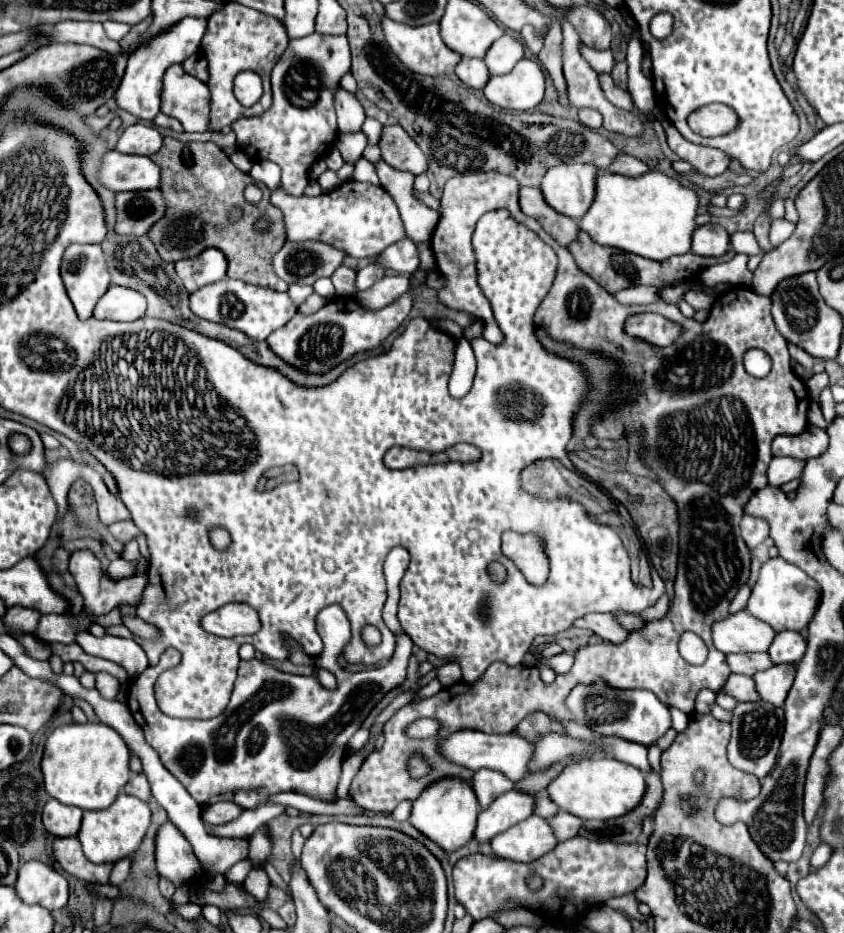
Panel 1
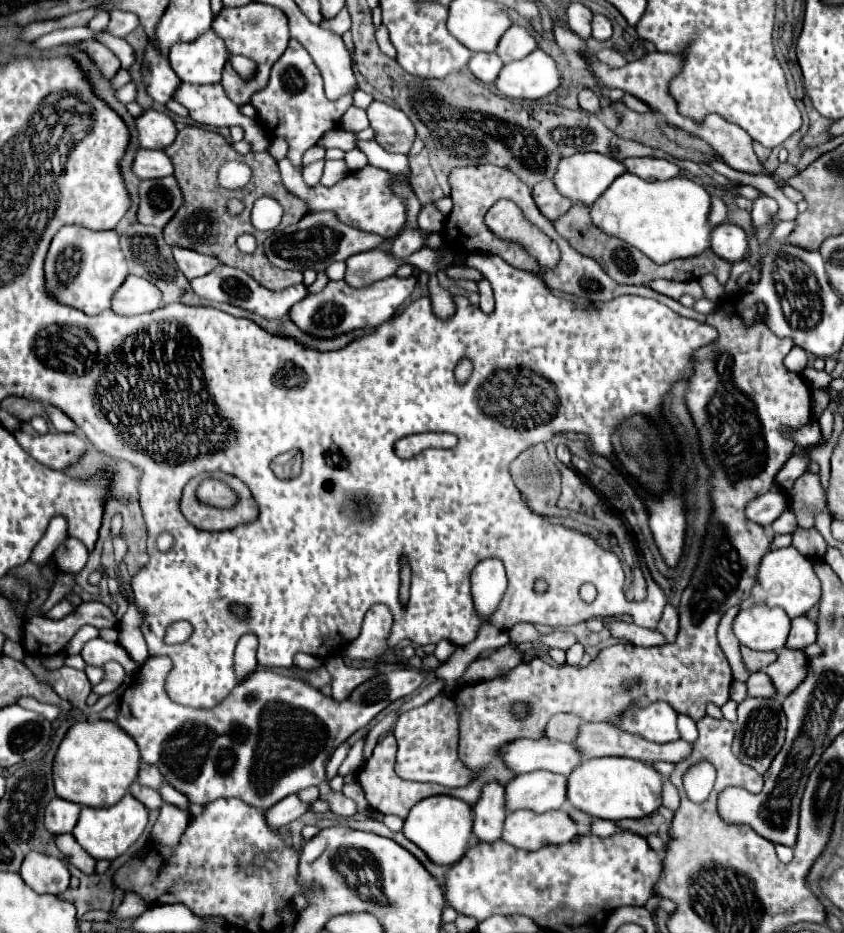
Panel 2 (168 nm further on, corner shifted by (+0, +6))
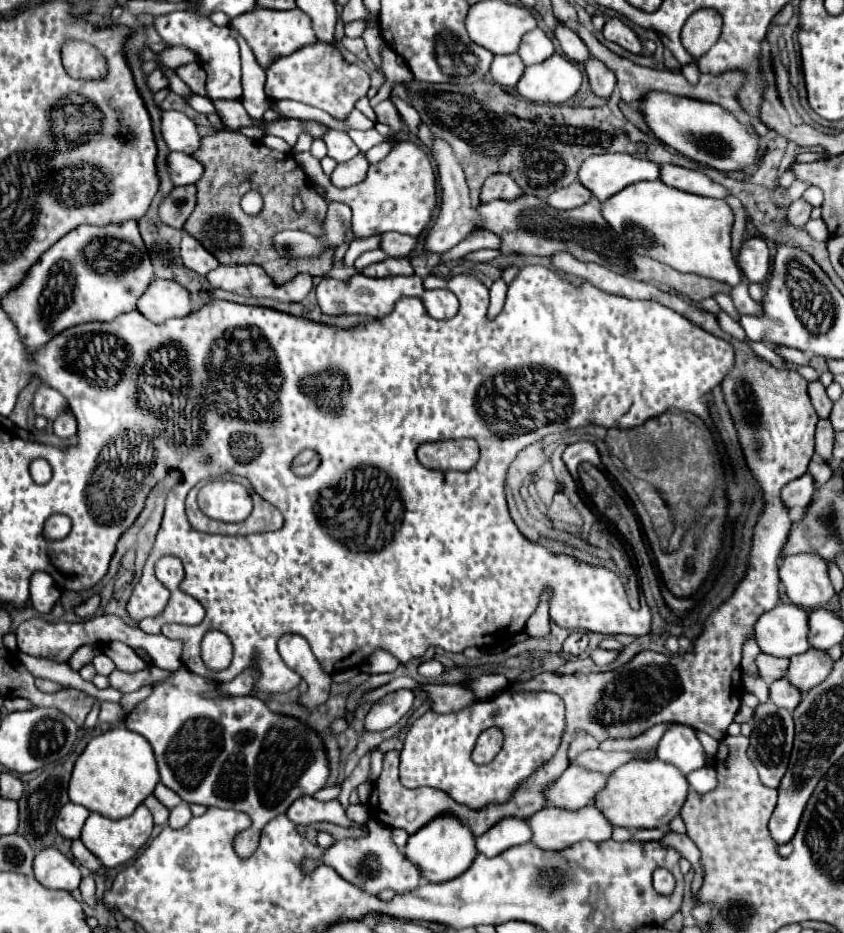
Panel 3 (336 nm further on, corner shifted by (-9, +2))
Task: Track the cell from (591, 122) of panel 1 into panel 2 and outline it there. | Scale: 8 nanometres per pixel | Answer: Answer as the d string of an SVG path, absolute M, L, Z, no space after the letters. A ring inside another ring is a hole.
M583 89L579 93L579 105L581 109L585 109L587 113L597 113L601 107L601 99L593 89Z

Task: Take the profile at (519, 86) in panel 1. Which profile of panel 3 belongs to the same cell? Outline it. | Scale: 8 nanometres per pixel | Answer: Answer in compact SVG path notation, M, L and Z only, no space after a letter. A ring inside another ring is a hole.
M554 53L550 59L526 67L516 91L538 103L564 103L580 89L582 75L572 61Z

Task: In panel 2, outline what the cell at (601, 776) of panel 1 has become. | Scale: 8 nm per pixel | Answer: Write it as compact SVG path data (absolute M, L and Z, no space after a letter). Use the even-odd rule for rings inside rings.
M597 757L585 759L577 771L569 777L569 801L591 817L621 821L621 819L641 819L651 815L661 807L663 777L655 767L627 757Z

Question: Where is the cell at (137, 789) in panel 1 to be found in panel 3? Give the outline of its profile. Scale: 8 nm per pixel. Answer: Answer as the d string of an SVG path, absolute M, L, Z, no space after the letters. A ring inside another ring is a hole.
M148 795L146 797L146 801L144 801L144 805L152 811L152 815L154 815L154 823L158 823L158 825L164 825L166 821L168 821L168 809L154 797L154 795Z

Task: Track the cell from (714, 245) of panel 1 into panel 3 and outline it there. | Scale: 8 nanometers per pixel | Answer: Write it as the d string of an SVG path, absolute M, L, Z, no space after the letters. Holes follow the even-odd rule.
M748 237L738 249L738 265L748 281L764 281L770 271L770 251L762 237Z

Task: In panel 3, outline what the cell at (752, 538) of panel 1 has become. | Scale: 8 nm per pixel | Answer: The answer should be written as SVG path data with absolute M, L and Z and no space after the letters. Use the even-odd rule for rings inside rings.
M806 473L806 475L790 481L782 489L782 503L786 505L786 509L790 509L790 513L802 515L804 509L808 507L808 503L812 501L812 495L814 495L814 481Z

